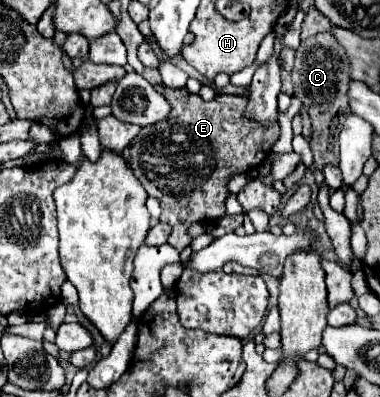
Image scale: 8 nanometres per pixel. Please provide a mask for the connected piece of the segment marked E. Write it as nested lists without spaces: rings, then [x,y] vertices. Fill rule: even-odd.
[[[162,88],[162,94],[172,104],[170,116],[154,126],[144,126],[122,156],[146,192],[158,198],[162,206],[160,220],[172,226],[168,244],[180,252],[190,244],[186,228],[192,222],[212,224],[224,216],[224,202],[230,194],[226,188],[228,180],[238,172],[258,168],[266,160],[280,136],[280,126],[278,122],[274,122],[274,126],[262,126],[262,122],[246,120],[244,110],[248,98],[240,94],[216,94],[212,102],[204,102],[186,88]],[[182,208],[190,210],[188,222],[180,220]]]

